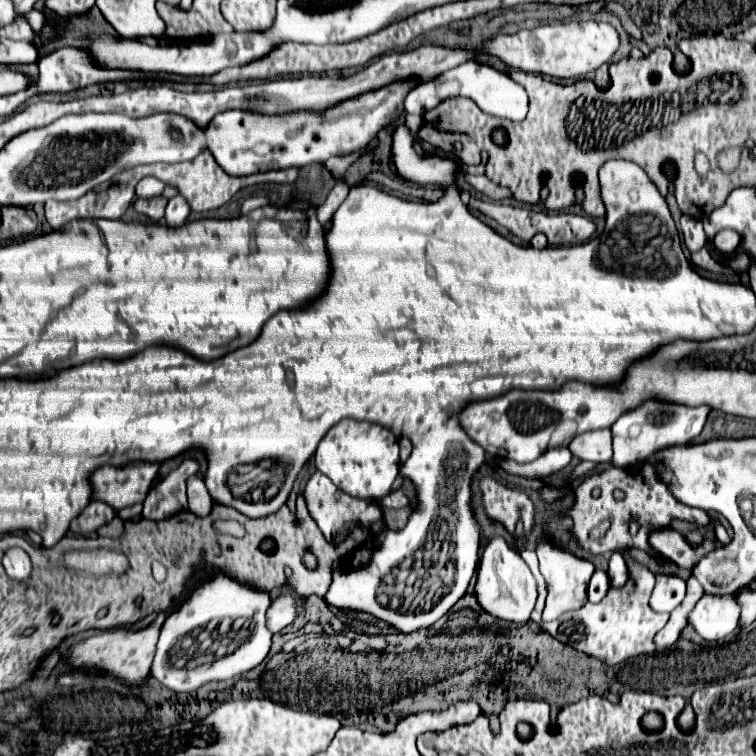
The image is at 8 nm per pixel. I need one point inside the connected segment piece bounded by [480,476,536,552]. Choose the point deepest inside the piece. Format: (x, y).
(502, 504)

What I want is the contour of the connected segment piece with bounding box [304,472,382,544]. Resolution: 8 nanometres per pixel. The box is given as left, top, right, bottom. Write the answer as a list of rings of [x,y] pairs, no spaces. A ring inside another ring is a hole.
[[[314,472],[304,488],[304,500],[308,506],[308,512],[312,514],[312,518],[318,522],[320,532],[324,534],[324,538],[330,544],[340,544],[348,538],[350,530],[354,526],[364,526],[368,528],[372,522],[382,520],[382,512],[380,512],[380,504],[378,502],[364,502],[362,498],[352,498],[348,494],[344,494],[342,490],[338,490],[332,480],[320,472]]]

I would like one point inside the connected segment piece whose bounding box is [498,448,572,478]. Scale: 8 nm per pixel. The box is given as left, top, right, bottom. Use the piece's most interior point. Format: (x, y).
(552, 461)

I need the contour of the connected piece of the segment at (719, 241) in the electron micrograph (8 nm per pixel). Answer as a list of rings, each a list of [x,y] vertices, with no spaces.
[[[722,230],[716,234],[716,238],[712,240],[714,246],[724,252],[724,254],[732,254],[738,246],[740,246],[740,236],[734,230]]]

